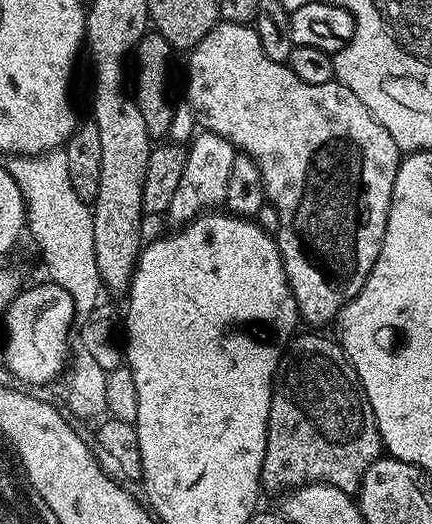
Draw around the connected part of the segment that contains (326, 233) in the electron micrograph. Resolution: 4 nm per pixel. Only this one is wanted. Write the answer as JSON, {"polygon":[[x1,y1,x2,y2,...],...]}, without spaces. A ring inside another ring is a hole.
{"polygon":[[223,21,217,22,214,29,210,29,210,33,206,33,206,37,202,37,202,41,198,41,198,45,194,45,192,50,187,52,186,59,188,59,188,107,192,110,192,115,201,124,199,125,203,130,212,131,218,137,226,137,226,141,230,141,237,152,250,156,258,165,258,169,262,173,262,185,264,186,264,197,267,202,274,205,274,209,278,209,278,229,274,236,280,256,282,257,282,265,286,269,286,277,288,284,292,290,292,295,296,298,296,310,299,318,304,319,308,323,328,323,339,316,340,310,349,303,356,294,362,289,362,285,366,285,366,277,370,277,370,269,374,269,374,261,378,261,378,253,382,249,382,241,386,233,386,221,390,213,390,201,394,193,394,177,398,175,400,168,400,160,402,152,399,144,394,141,394,137,390,137,388,130,383,127,378,120,370,113,370,109,366,109,366,105,362,105,362,101,358,101,358,97,354,97,354,93,350,93,350,89,346,89,346,85,337,83,335,81,327,83,326,85,306,85,306,81,302,81,298,77,294,77,294,73,288,67,287,63,279,63,278,61,270,61,270,57,266,57,266,53,262,49,262,41,258,41,258,33,255,26,247,23,225,23]]}

